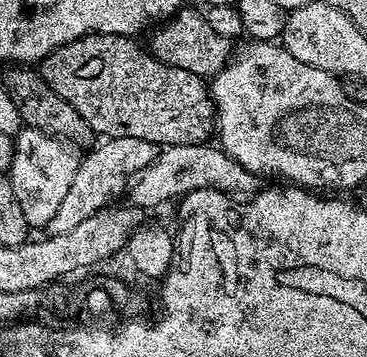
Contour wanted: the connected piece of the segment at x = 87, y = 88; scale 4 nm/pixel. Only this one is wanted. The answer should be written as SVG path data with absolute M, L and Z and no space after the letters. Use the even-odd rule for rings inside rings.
M86 33L82 38L73 40L69 44L65 44L61 48L54 50L50 56L44 58L38 67L39 77L45 80L45 84L49 84L49 88L53 88L53 92L57 92L57 96L61 96L61 100L65 100L69 104L73 104L75 111L83 117L85 124L89 124L89 128L104 139L120 138L121 136L137 136L137 140L149 140L156 148L168 146L193 146L203 144L208 141L207 138L216 133L215 125L215 102L209 93L209 86L204 79L198 78L193 72L185 72L185 68L173 68L169 64L165 64L161 60L157 60L151 54L150 49L138 46L134 37L126 34L93 34Z

